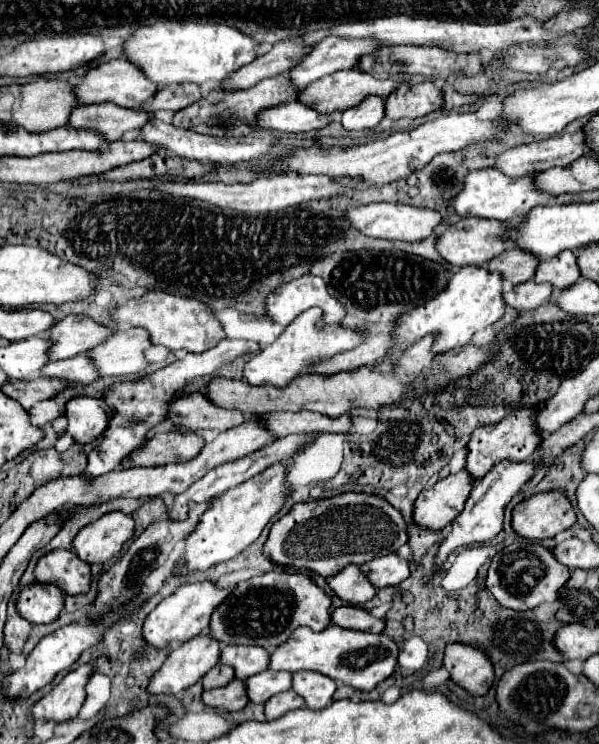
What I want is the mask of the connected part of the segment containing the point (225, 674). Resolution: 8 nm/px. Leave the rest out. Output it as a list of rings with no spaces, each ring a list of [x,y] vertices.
[[[216,665],[202,677],[202,687],[204,687],[204,691],[210,691],[216,687],[228,685],[232,679],[234,679],[234,671],[230,671],[230,667]]]

